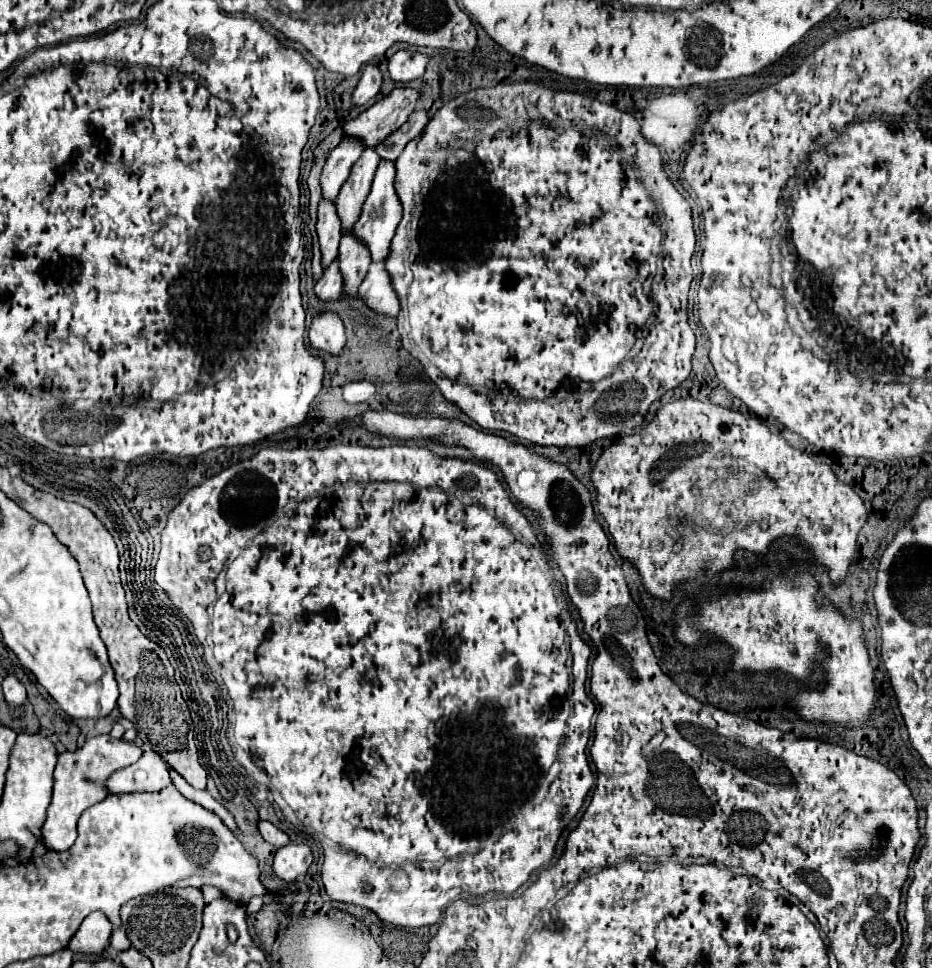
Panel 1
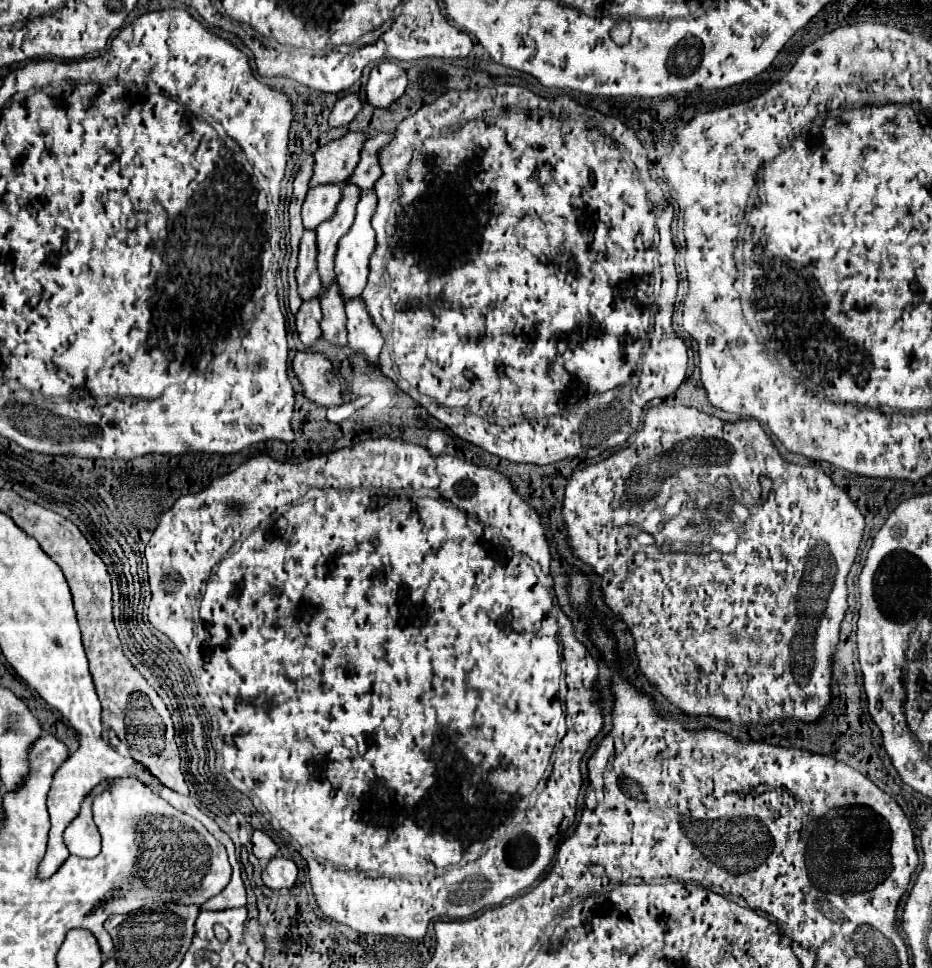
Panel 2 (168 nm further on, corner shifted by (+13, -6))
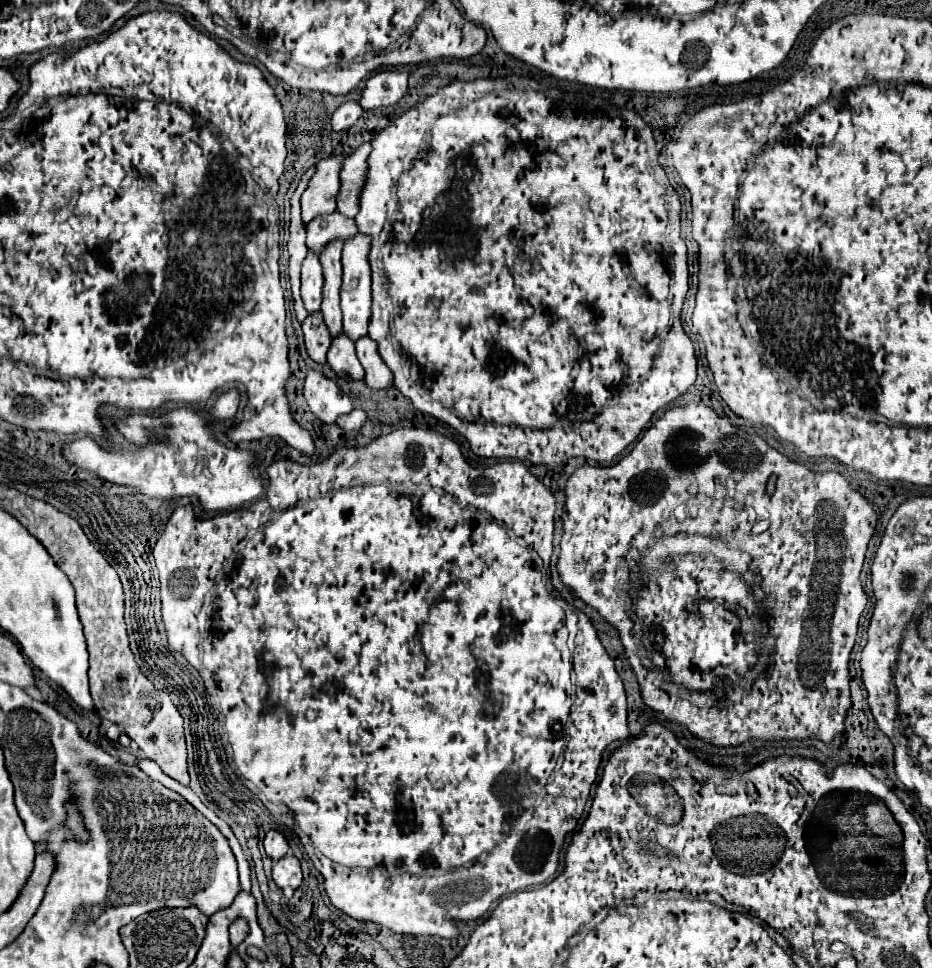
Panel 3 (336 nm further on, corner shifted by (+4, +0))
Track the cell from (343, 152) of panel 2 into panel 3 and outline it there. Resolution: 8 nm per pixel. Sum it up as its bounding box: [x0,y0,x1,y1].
[301,157,343,227]

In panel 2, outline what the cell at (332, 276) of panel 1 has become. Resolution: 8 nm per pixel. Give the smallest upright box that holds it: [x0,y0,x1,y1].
[296,297,322,349]

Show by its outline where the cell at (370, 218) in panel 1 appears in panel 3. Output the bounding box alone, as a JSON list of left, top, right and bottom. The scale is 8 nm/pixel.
[341,233,371,341]

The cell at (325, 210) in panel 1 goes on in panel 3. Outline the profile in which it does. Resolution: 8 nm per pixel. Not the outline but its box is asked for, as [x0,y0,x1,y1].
[301,253,323,315]

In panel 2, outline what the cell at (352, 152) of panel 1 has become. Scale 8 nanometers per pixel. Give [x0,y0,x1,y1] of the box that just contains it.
[302,183,340,229]

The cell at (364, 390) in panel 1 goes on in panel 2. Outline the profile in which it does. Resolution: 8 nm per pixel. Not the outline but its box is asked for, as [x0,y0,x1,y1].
[328,397,364,423]

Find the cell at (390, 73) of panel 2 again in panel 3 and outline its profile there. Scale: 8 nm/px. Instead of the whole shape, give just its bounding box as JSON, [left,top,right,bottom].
[359,71,407,111]

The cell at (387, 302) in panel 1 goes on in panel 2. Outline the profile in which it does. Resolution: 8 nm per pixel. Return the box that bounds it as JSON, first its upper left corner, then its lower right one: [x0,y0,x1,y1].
[346,297,382,367]

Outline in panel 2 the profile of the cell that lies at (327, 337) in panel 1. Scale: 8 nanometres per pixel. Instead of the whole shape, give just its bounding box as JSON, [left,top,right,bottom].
[292,351,342,407]

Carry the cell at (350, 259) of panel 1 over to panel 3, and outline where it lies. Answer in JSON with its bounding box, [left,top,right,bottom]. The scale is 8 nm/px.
[327,333,363,381]

